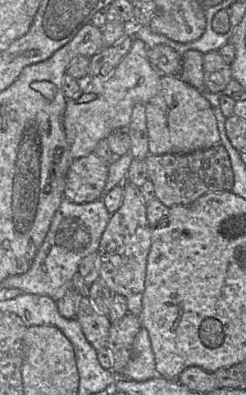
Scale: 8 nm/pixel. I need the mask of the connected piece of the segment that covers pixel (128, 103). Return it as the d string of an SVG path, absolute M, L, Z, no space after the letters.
M133 38L129 52L111 73L88 77L80 91L66 100L62 122L73 159L93 152L97 143L111 133L126 130L135 104L146 104L158 93L162 74L152 66L147 49L142 40Z

